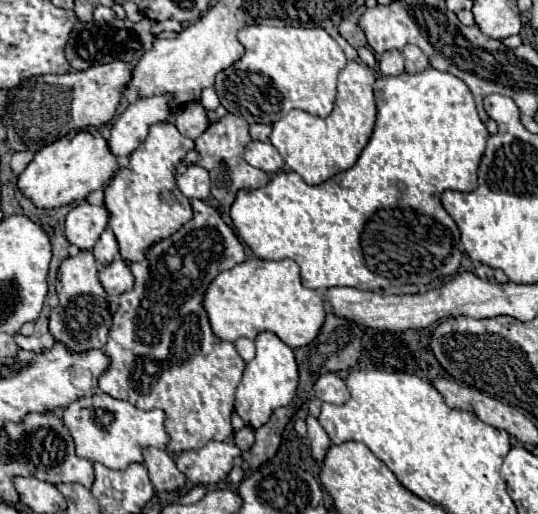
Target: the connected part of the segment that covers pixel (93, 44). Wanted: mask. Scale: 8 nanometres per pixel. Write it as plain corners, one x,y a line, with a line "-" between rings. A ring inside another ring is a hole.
143,16
139,22
131,22
131,20
113,20
111,24
105,26
99,26
95,20
89,24
89,22
81,22
77,20
77,24
73,26
71,34
69,34
69,40
65,44
65,58
67,62
71,64
73,70
87,70
91,66
97,66
97,64
105,64
105,62
113,62
113,60
125,60
129,62
131,66
135,66
141,56
151,48
153,44
153,34
151,34
151,28
155,26
157,22

